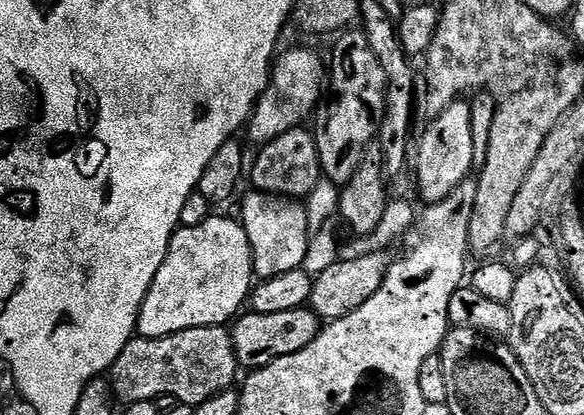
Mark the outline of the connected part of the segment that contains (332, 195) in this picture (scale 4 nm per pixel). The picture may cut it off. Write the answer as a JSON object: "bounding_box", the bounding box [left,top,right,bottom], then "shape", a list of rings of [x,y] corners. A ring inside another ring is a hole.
{"bounding_box":[301,180,418,276],"shape":[[[325,180],[318,182],[316,188],[312,188],[312,192],[305,199],[304,205],[308,212],[308,224],[310,225],[310,243],[308,244],[308,252],[304,256],[301,264],[301,269],[308,271],[311,276],[317,276],[320,272],[325,272],[326,269],[332,268],[332,264],[338,261],[359,259],[360,256],[374,252],[386,250],[392,242],[396,241],[404,232],[408,231],[415,225],[418,218],[417,209],[414,210],[413,206],[406,200],[389,199],[385,206],[384,215],[378,228],[368,237],[358,236],[353,240],[350,245],[346,245],[338,252],[338,242],[334,239],[334,234],[330,230],[322,230],[326,226],[326,221],[331,217],[332,219],[338,213],[338,196],[340,190],[332,182]]]}

